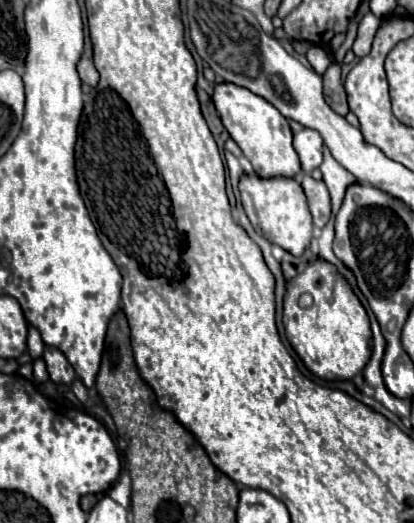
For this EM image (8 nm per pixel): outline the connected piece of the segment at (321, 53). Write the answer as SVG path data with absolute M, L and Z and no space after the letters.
M319 46L309 48L305 56L307 56L309 64L313 66L313 70L315 70L315 72L319 72L319 74L323 74L323 72L327 70L327 66L331 64L331 62L329 62L329 58L327 58L327 54L325 54L325 50L323 50L323 48L319 48Z

